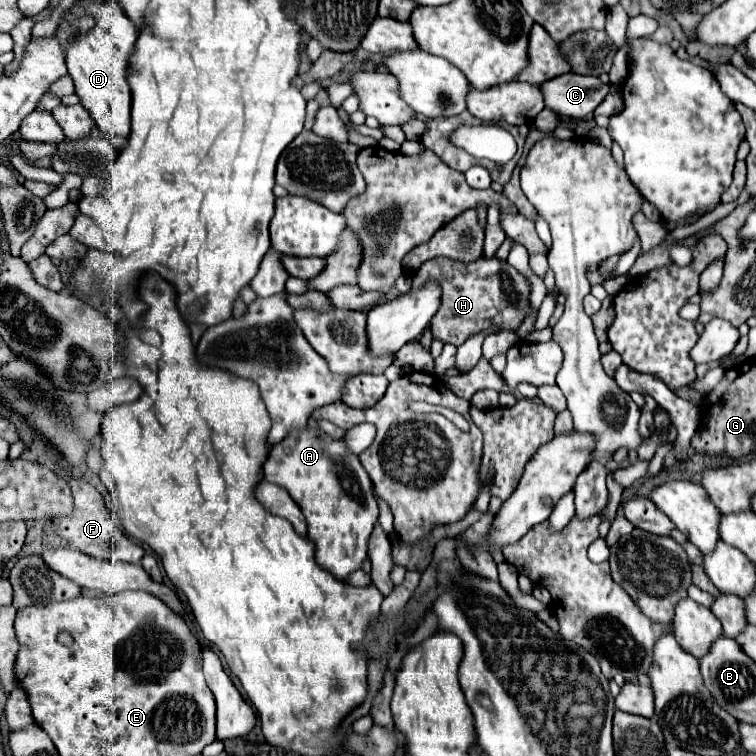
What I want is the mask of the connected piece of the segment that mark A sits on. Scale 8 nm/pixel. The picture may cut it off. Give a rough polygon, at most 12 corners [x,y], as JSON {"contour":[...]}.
{"contour":[[304,427],[264,479],[308,521],[316,563],[344,581],[378,521],[344,439]]}

